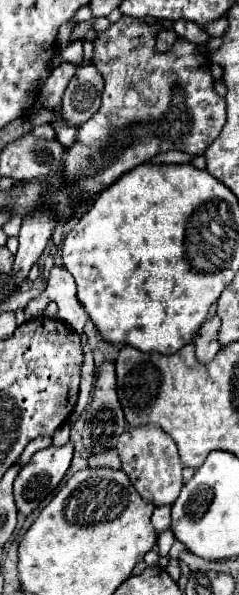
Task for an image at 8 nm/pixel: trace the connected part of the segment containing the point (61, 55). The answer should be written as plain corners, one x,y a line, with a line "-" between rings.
76,39
74,43
70,43
66,49
58,49
58,57
54,59
54,65
60,65
62,61
70,61
70,63
76,63
80,65
82,63
82,47
84,47
84,41
86,39

